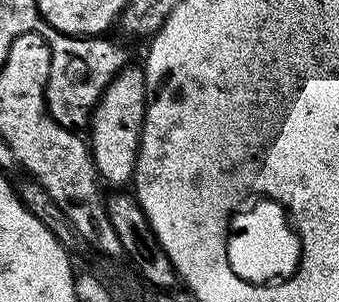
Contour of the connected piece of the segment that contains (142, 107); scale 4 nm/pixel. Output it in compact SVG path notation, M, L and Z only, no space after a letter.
M127 65L113 77L92 111L92 160L96 162L96 172L101 180L105 184L113 183L113 188L120 189L133 182L144 128L144 115L148 112L148 96L143 66Z

